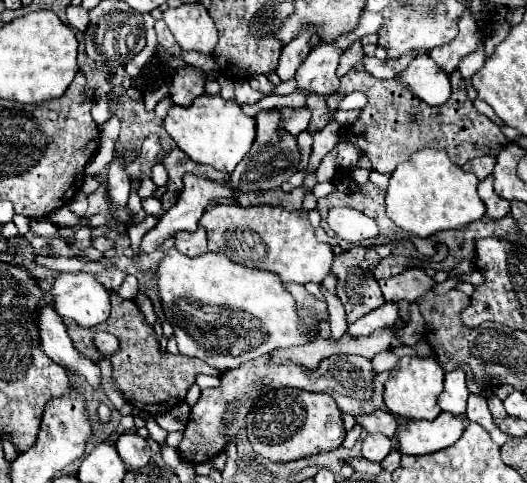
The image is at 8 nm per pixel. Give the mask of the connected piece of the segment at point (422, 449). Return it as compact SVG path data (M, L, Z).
M441 411L435 421L409 421L399 429L399 445L405 455L427 455L451 447L463 435L463 419Z

